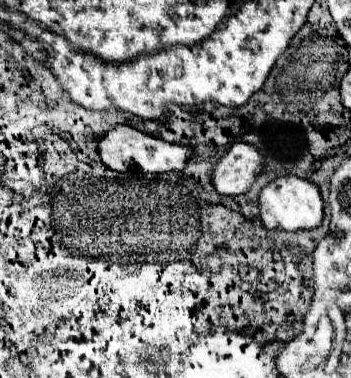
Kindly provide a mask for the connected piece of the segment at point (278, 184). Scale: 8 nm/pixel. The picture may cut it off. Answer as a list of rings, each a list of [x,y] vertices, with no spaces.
[[[296,175],[278,177],[260,191],[260,219],[266,229],[284,229],[284,231],[310,231],[322,225],[324,203],[320,187],[308,179]]]

